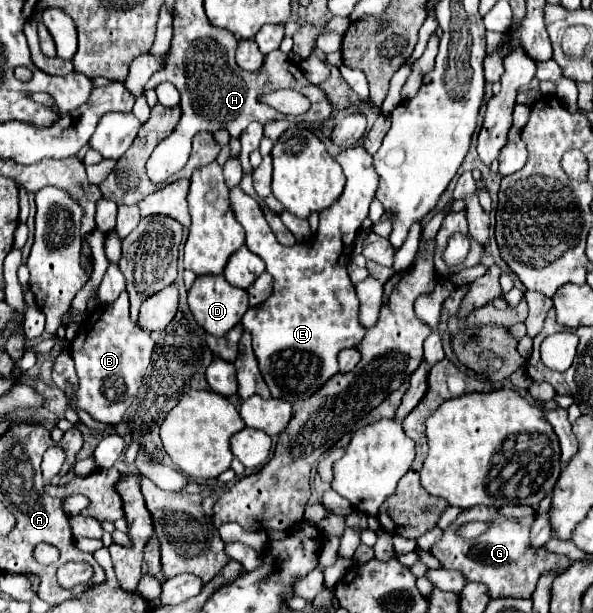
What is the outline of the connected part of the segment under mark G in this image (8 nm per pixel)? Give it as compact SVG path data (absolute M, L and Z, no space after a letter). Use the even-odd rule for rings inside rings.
M470 507L470 509L462 509L462 513L450 523L450 527L444 529L442 539L430 547L430 553L440 561L440 565L444 569L460 571L466 577L466 581L484 583L488 587L490 597L502 597L502 595L530 597L542 571L550 571L550 569L566 571L566 567L570 565L570 559L566 555L550 553L542 547L548 539L550 539L550 525L548 525L546 513L538 515L534 519L534 523L528 521L528 525L526 525L524 519L502 517L492 507ZM474 519L492 521L492 527L482 537L464 541L462 537L458 537L456 531L464 521L474 521ZM528 531L530 531L530 545L528 545ZM534 547L538 547L538 549L534 549Z

